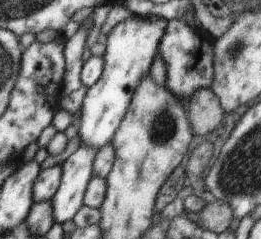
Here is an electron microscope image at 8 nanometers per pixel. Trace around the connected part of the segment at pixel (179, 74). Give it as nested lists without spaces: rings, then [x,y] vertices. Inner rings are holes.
[[[181,18],[169,20],[160,40],[158,53],[163,60],[167,61],[167,68],[170,69],[170,75],[167,76],[167,88],[175,98],[187,103],[197,90],[211,89],[214,75],[213,39],[199,25],[197,28],[191,28]]]

